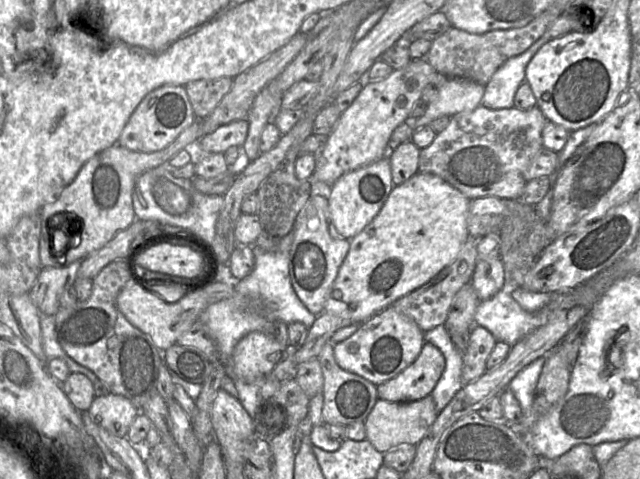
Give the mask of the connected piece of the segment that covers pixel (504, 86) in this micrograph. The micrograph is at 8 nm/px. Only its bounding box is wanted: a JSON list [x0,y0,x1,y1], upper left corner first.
[481,33,551,109]

